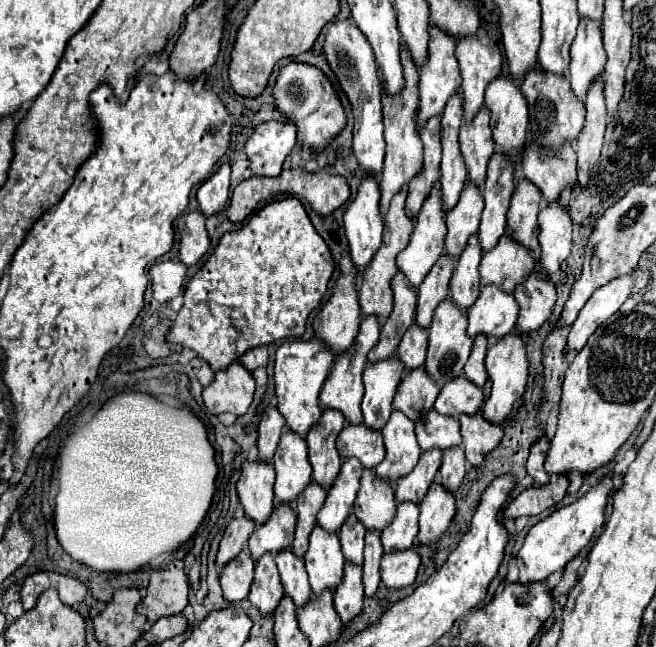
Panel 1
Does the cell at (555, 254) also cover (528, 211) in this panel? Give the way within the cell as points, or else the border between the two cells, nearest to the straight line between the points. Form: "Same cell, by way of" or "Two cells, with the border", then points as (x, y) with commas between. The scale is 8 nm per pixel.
Two cells, with the border (538, 255), (540, 252), (538, 239), (538, 215), (542, 203), (544, 203)

